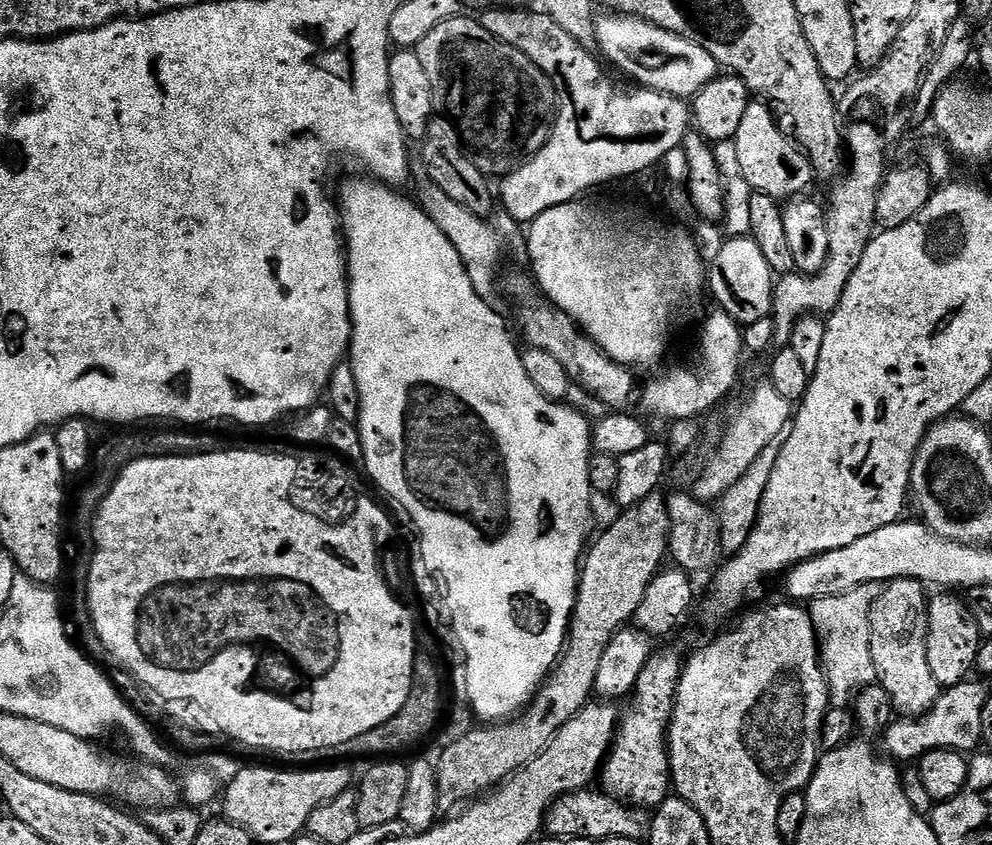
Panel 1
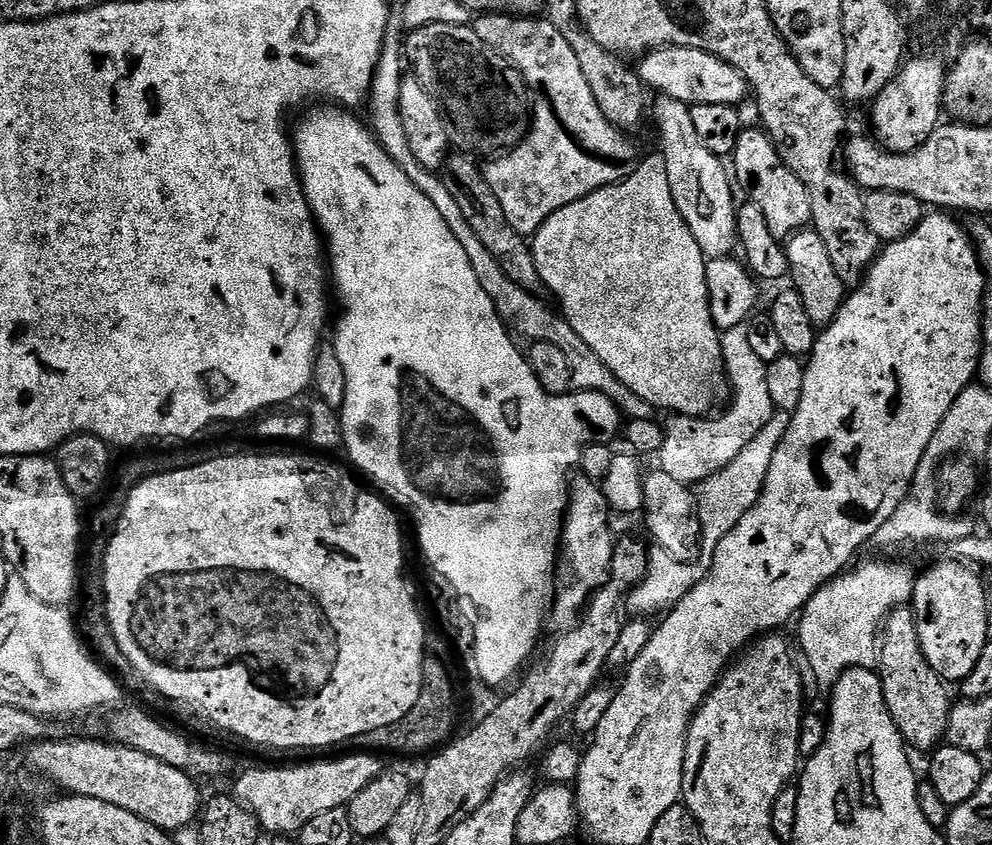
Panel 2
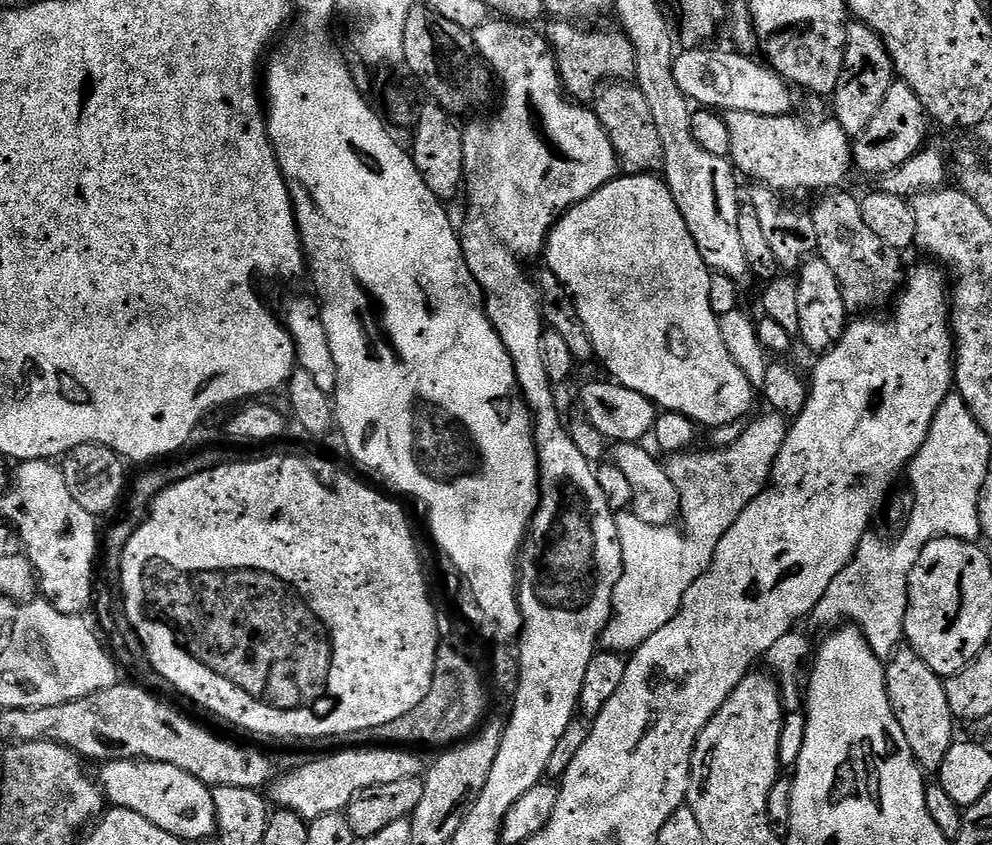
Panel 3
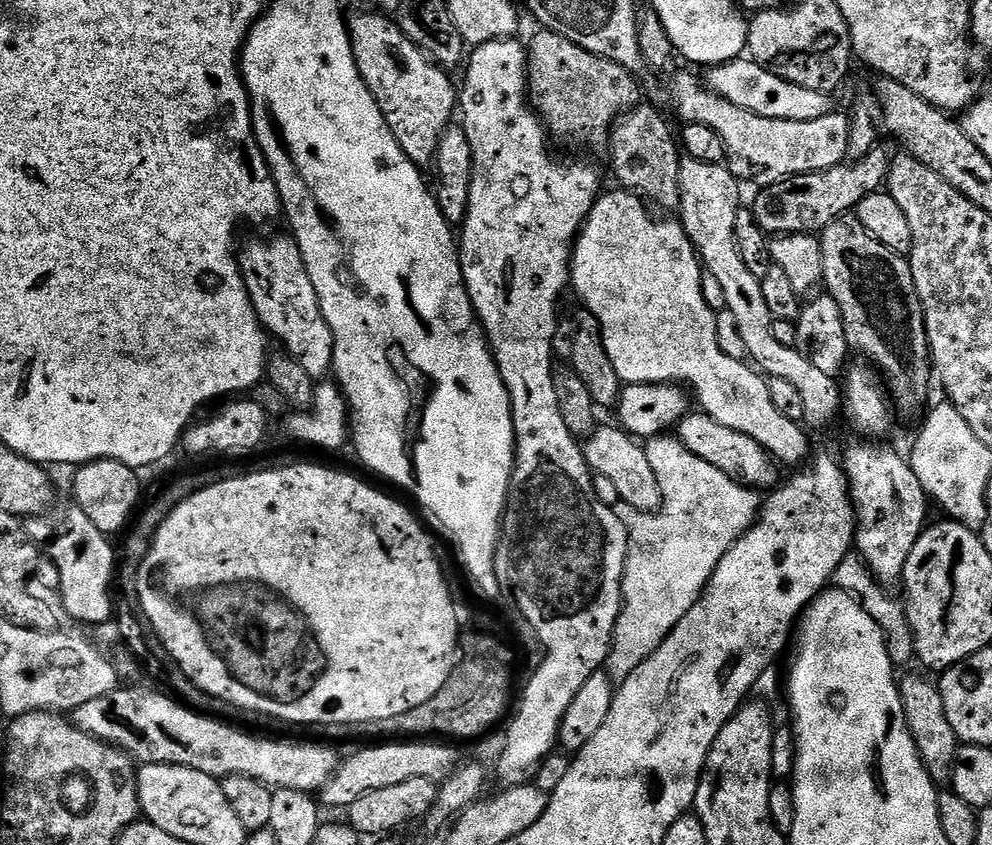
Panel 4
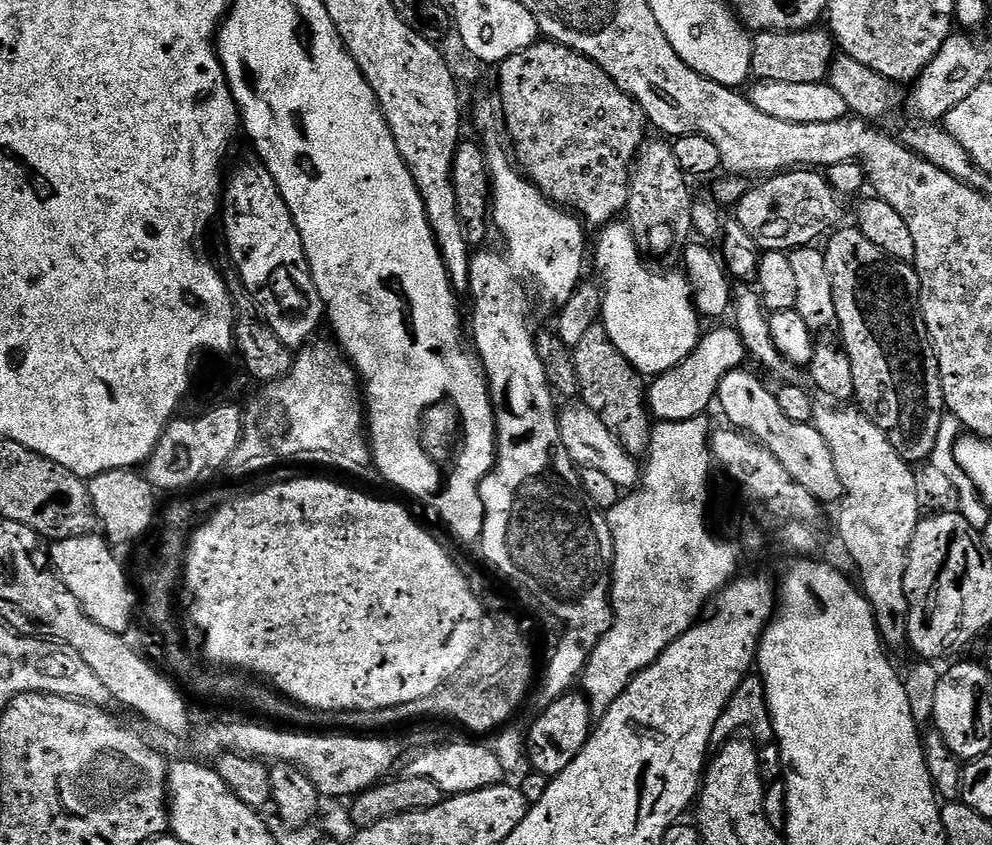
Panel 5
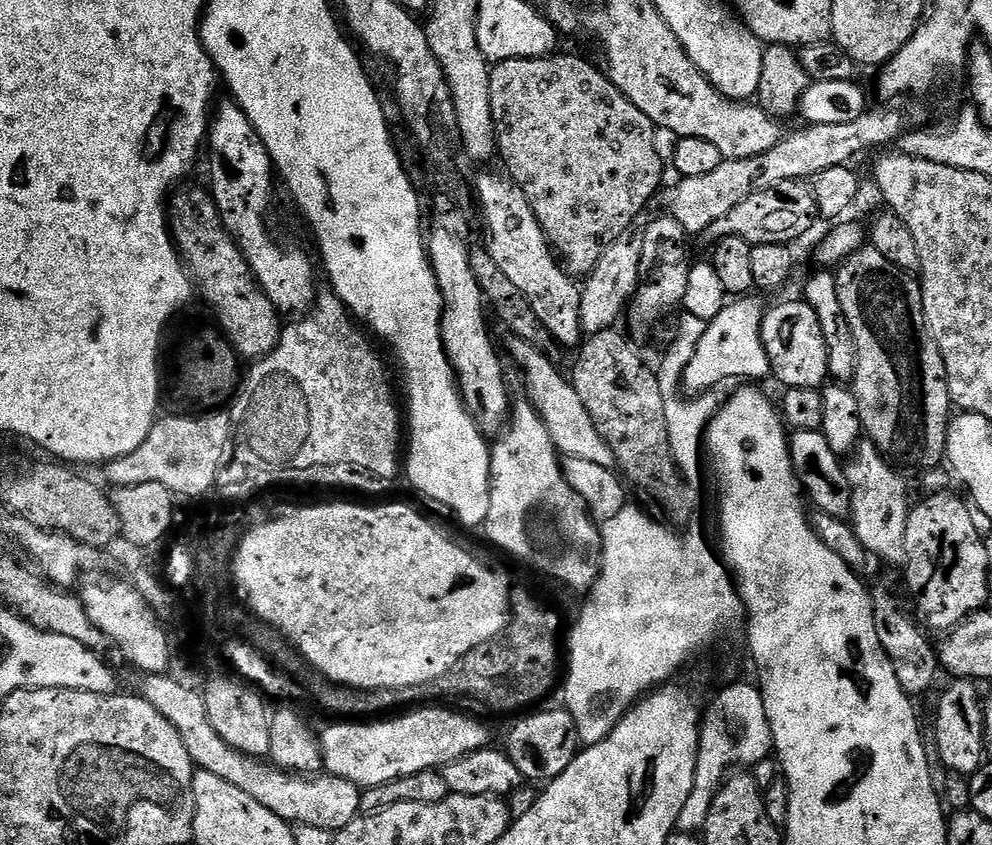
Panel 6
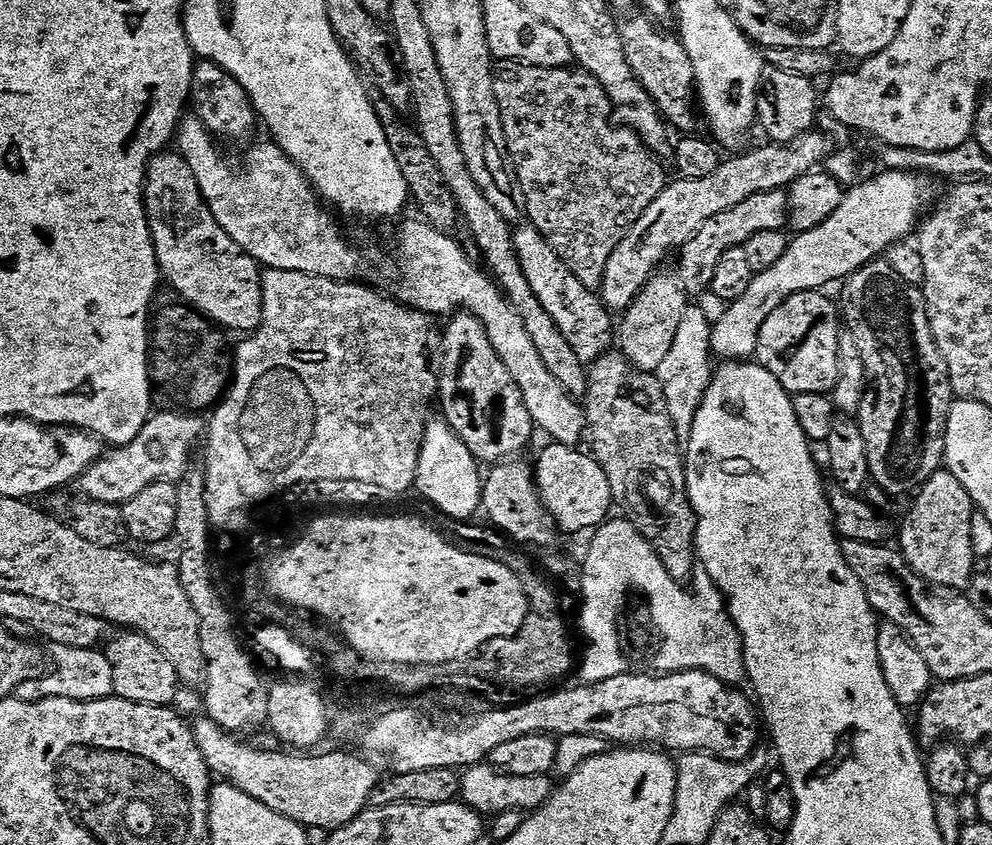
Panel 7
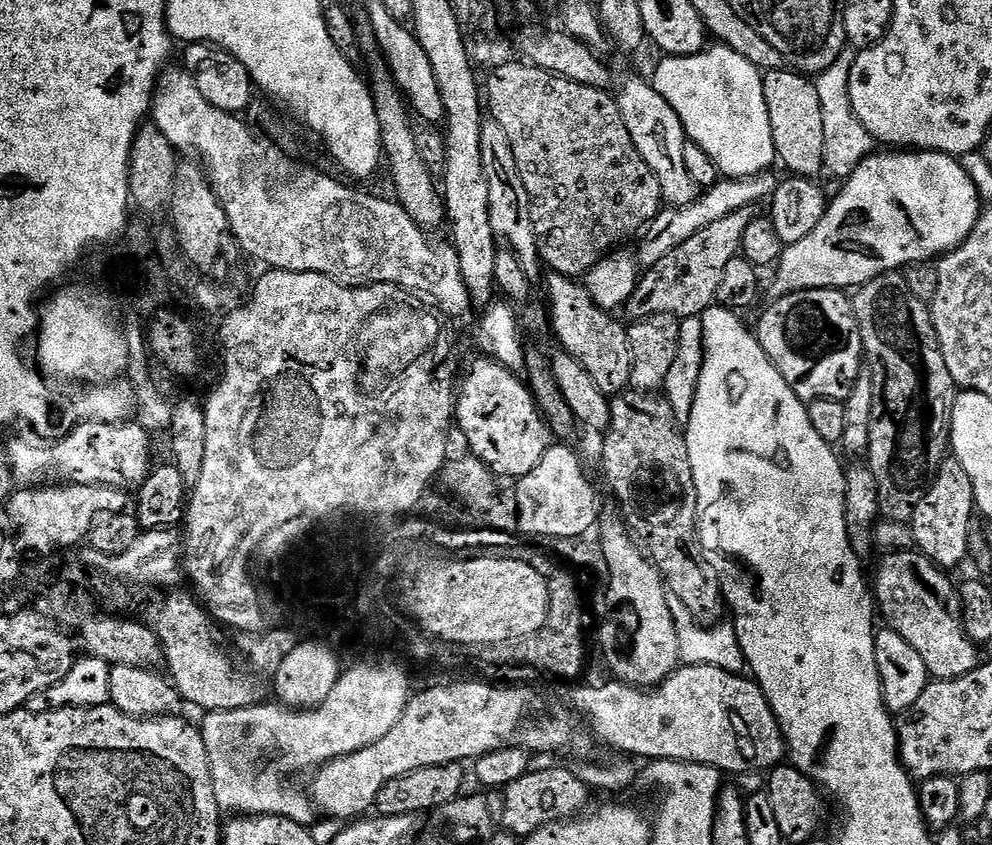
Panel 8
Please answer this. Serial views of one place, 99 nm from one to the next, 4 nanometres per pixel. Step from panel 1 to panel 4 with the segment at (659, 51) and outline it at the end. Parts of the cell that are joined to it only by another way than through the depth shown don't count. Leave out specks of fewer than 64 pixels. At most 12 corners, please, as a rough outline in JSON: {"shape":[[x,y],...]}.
{"shape":[[750,58],[713,64],[707,89],[771,120],[834,110],[826,92],[778,78]]}

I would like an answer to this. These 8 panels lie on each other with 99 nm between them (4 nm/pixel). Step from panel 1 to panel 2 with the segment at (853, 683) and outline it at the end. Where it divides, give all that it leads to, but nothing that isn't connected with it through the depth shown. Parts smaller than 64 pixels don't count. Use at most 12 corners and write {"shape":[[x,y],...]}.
{"shape":[[862,560],[799,613],[817,689],[872,668],[884,619],[917,573]]}

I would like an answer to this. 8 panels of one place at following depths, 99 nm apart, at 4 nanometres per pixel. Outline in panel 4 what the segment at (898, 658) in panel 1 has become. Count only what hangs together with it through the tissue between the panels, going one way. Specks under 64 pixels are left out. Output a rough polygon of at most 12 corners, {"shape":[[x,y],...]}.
{"shape":[[898,683],[906,726],[933,784],[947,785],[962,745],[940,689]]}

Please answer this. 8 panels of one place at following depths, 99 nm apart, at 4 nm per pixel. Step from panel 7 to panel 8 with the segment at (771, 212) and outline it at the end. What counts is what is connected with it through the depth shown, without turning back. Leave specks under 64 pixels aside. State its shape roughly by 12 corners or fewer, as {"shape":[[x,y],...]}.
{"shape":[[743,208],[641,275],[631,319],[703,316],[753,219]]}

